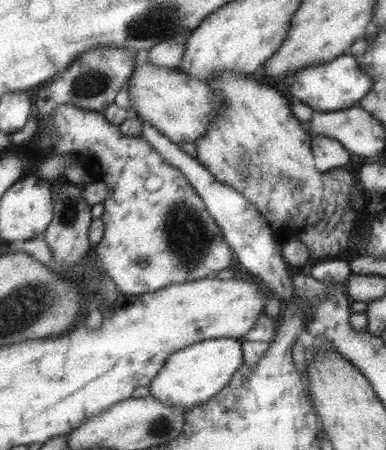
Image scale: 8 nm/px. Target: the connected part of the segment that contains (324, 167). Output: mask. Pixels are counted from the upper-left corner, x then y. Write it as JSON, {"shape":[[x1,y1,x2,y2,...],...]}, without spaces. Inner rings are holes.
{"shape":[[311,137,311,149,314,155,314,166,322,172,339,171,341,167,350,165,352,153,332,137]]}

